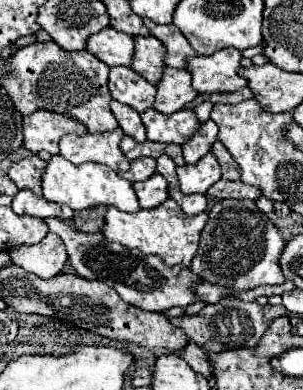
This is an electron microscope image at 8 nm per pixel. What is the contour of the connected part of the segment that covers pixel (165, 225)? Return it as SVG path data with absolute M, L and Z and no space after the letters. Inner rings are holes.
M168 198L156 208L150 210L138 210L138 212L122 212L114 206L108 206L106 210L106 220L102 226L102 236L106 236L108 242L120 242L126 248L136 248L142 254L158 254L164 264L174 266L190 266L192 258L196 256L198 242L200 242L200 232L208 220L208 212L196 214L196 216L186 216L178 204Z

